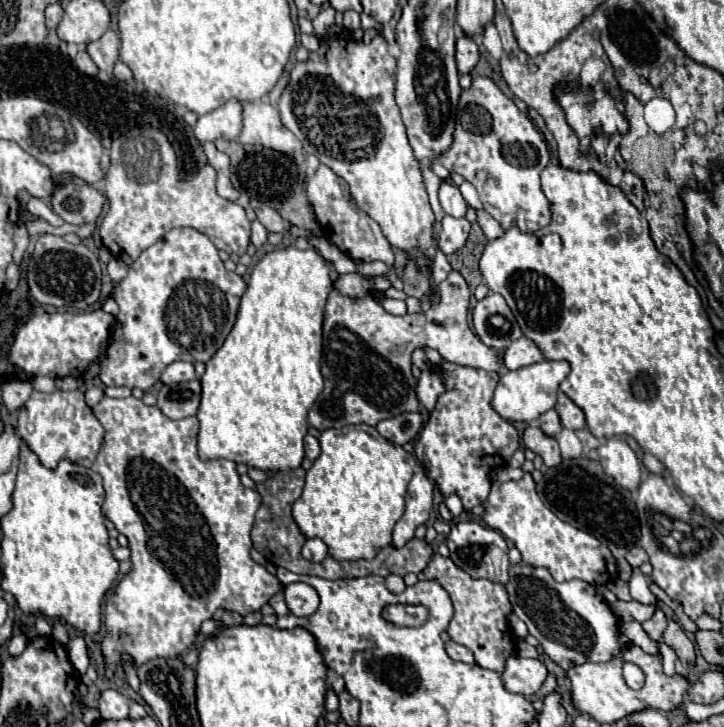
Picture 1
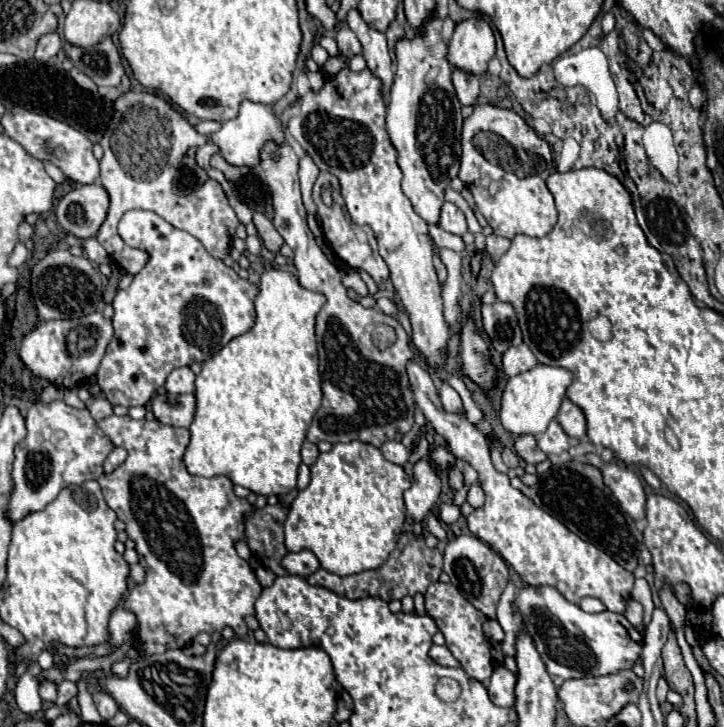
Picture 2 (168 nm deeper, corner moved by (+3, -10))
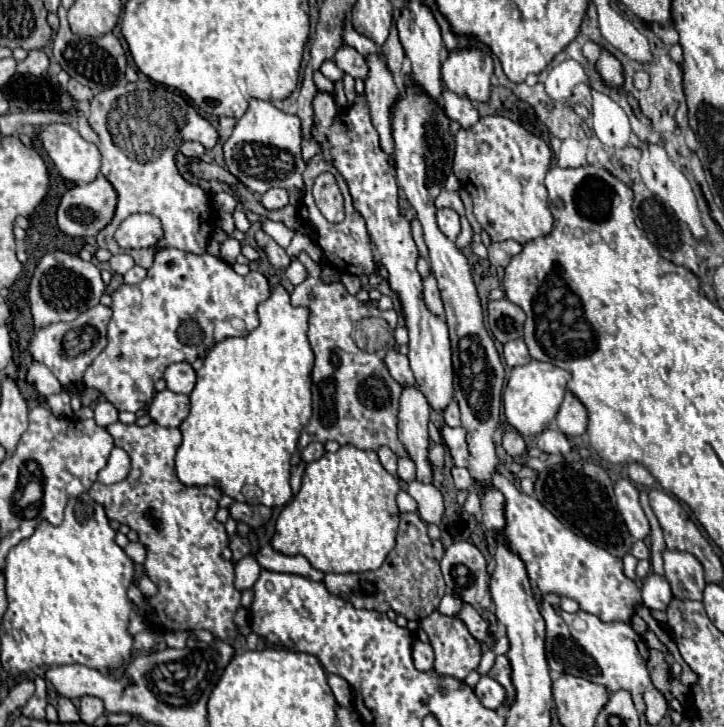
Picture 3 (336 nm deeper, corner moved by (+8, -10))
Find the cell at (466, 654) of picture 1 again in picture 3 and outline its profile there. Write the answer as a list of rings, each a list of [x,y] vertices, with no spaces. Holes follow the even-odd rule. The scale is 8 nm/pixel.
[[[414,640],[412,644],[412,660],[414,660],[414,666],[418,670],[432,670],[432,664],[434,664],[434,652],[432,652],[432,646],[426,644],[426,642],[420,642],[420,640]]]

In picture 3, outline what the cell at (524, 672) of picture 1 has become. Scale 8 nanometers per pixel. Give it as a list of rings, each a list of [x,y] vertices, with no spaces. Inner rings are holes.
[[[480,676],[480,682],[476,684],[474,694],[490,710],[498,710],[504,702],[504,688],[490,676]]]

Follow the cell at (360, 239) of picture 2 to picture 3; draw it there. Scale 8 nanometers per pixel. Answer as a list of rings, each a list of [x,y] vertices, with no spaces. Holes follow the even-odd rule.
[[[316,154],[308,160],[308,168],[304,172],[304,198],[302,198],[302,206],[300,206],[300,218],[302,222],[312,230],[312,238],[318,242],[318,246],[322,248],[324,252],[324,258],[334,264],[340,272],[348,272],[348,274],[356,274],[356,276],[362,276],[362,274],[374,274],[374,252],[372,252],[372,242],[368,238],[368,232],[364,218],[360,216],[360,212],[352,206],[352,198],[348,194],[348,186],[338,174],[338,170],[332,166],[332,162],[324,160],[322,154]],[[323,172],[332,172],[336,176],[340,191],[344,198],[345,218],[340,224],[330,224],[318,210],[318,206],[314,204],[314,198],[312,198],[312,184],[316,180],[316,176],[320,176]]]

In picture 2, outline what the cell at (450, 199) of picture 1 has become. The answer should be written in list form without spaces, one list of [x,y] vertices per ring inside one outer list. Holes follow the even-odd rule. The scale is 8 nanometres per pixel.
[[[445,202],[441,208],[441,218],[439,218],[439,226],[451,234],[465,234],[467,232],[467,222],[465,222],[465,214],[451,202]]]

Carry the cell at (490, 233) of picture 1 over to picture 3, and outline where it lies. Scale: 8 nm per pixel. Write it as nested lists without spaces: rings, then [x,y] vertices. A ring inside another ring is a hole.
[[[506,240],[506,242],[494,242],[490,248],[488,248],[488,260],[492,266],[502,266],[506,268],[508,262],[522,252],[522,244],[518,242],[512,242],[512,240]]]

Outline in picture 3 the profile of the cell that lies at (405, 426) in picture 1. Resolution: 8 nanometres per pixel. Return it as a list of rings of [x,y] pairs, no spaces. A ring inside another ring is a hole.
[[[380,448],[380,450],[378,450],[378,458],[380,458],[380,464],[382,464],[392,476],[396,476],[396,454],[394,454],[390,448]]]

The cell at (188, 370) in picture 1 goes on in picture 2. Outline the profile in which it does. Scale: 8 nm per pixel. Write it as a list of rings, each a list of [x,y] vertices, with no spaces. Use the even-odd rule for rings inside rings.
[[[177,368],[167,376],[165,390],[171,394],[187,394],[195,390],[195,374],[189,368]]]

